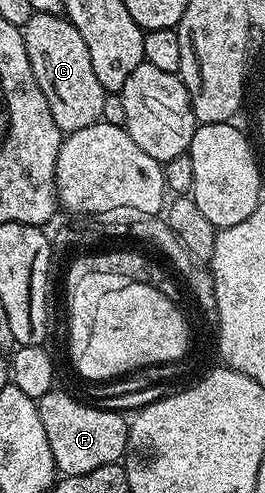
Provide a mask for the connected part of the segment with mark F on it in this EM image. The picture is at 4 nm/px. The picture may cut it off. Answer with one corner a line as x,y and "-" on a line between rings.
61,389
46,393
36,408
42,417
42,429
46,429
46,441
50,441
50,453
54,453
54,465
61,476
94,473
102,465
120,463
128,449
129,420
121,412
98,409
91,402
79,403

